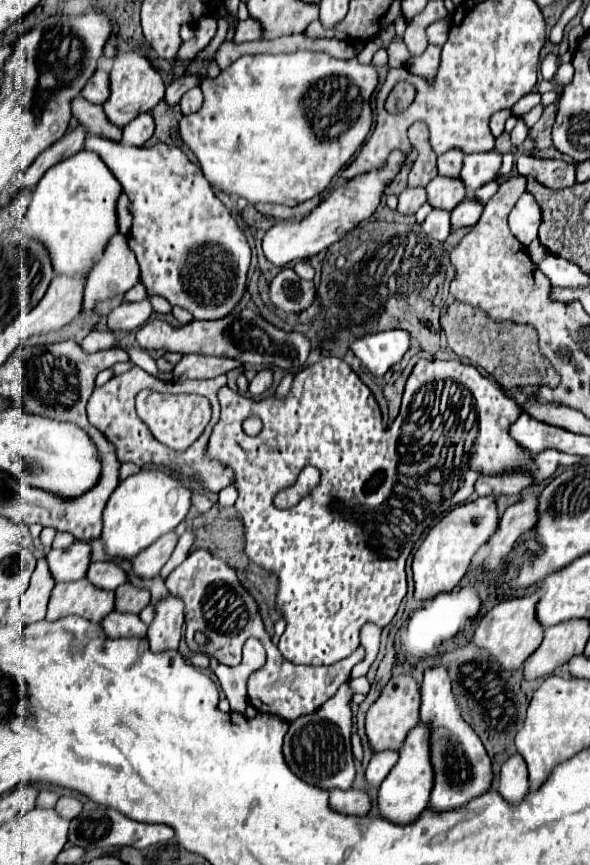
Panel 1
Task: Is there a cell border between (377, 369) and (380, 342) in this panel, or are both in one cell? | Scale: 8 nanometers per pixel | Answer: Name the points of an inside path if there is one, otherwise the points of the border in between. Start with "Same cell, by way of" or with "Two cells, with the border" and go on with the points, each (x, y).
Same cell, by way of (375, 346)

